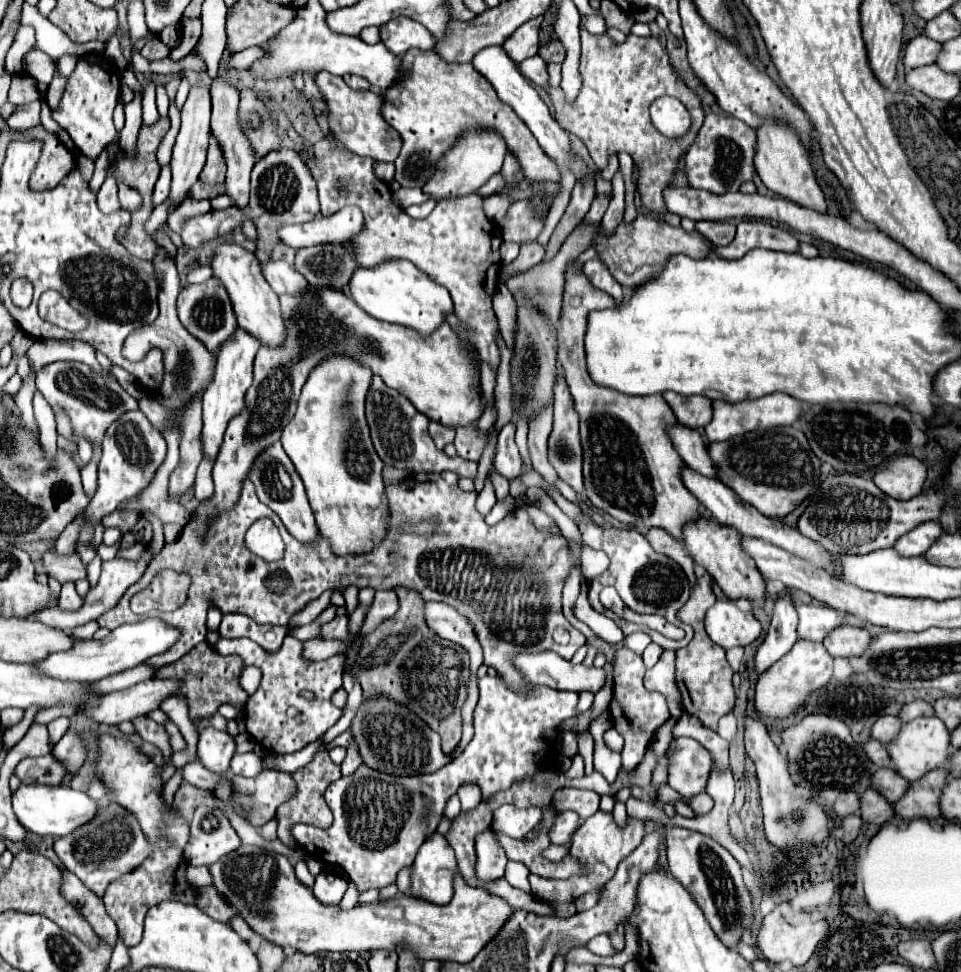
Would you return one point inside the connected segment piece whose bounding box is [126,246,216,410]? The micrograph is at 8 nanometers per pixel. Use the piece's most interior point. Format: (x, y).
(189, 365)

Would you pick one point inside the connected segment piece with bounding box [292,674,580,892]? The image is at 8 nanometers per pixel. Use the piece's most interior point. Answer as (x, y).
(380, 821)

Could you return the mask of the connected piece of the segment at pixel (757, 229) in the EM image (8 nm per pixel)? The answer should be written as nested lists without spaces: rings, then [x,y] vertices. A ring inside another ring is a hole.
[[[746,220],[738,224],[736,238],[726,248],[714,248],[712,252],[726,260],[738,260],[754,248],[778,250],[778,252],[798,252],[798,240],[784,228],[774,226],[764,220]]]

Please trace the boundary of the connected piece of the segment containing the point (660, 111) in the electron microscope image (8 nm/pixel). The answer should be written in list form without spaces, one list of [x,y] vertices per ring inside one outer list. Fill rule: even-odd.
[[[662,96],[658,98],[652,106],[650,106],[650,116],[654,126],[670,138],[678,138],[684,136],[690,128],[690,114],[684,108],[682,102],[670,98],[670,96]]]

